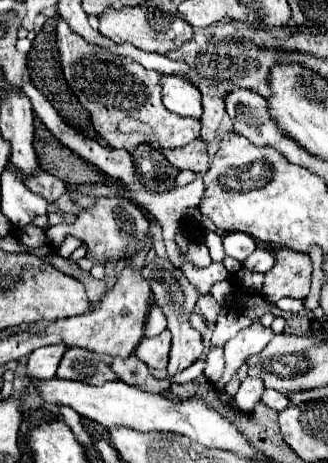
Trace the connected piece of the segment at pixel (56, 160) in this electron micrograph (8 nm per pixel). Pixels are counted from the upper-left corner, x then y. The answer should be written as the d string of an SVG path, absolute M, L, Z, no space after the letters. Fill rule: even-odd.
M35 124L35 152L39 160L39 168L45 172L61 178L65 184L85 184L101 180L99 172L87 164L85 160L77 158L67 146L63 146L45 124Z

